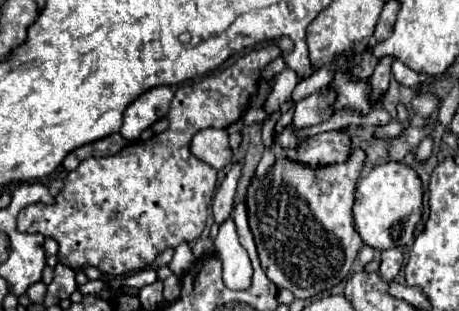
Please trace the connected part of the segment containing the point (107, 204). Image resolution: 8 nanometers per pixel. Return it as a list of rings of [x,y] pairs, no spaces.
[[[277,45],[263,47],[263,49],[257,49],[257,51],[251,51],[251,53],[243,55],[243,57],[239,57],[231,67],[227,67],[227,69],[215,73],[215,75],[203,77],[203,79],[199,79],[199,81],[195,81],[195,83],[181,85],[181,87],[175,91],[173,101],[193,101],[193,109],[183,109],[183,107],[171,109],[171,111],[169,111],[169,127],[167,127],[163,133],[153,135],[153,137],[147,139],[145,143],[141,143],[141,141],[131,141],[131,143],[127,143],[119,153],[115,153],[115,155],[111,155],[111,157],[89,157],[89,159],[83,159],[83,161],[79,163],[79,167],[77,167],[75,171],[71,171],[71,173],[65,177],[63,191],[55,197],[55,205],[45,205],[45,203],[27,205],[25,209],[21,209],[21,213],[19,213],[19,217],[17,217],[17,229],[19,229],[21,233],[41,233],[41,235],[45,235],[45,237],[53,237],[53,239],[59,243],[59,253],[57,253],[57,257],[59,257],[59,261],[61,261],[63,265],[67,265],[67,267],[71,267],[71,269],[81,269],[81,267],[87,267],[87,265],[89,265],[89,267],[99,269],[103,275],[123,275],[123,273],[131,273],[131,271],[141,271],[141,269],[149,267],[149,265],[155,261],[155,257],[157,257],[159,253],[163,253],[167,247],[173,247],[173,249],[175,249],[175,247],[177,247],[179,243],[183,243],[183,241],[187,241],[187,243],[197,241],[197,239],[201,237],[203,229],[205,229],[207,209],[209,209],[209,203],[211,203],[211,197],[213,197],[215,185],[217,185],[217,171],[215,171],[211,165],[207,165],[205,161],[201,161],[201,159],[197,159],[197,157],[191,155],[191,151],[189,151],[191,139],[193,139],[193,135],[195,135],[197,131],[201,131],[201,129],[207,129],[207,127],[227,129],[231,123],[239,121],[241,115],[245,113],[247,105],[249,105],[251,95],[257,91],[257,83],[259,83],[259,79],[261,79],[263,69],[265,69],[273,59],[277,59],[279,55],[281,55],[281,49],[279,49]]]

